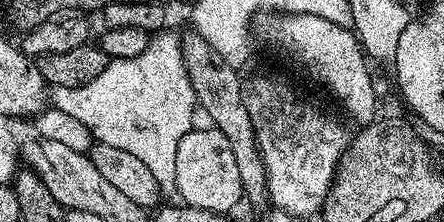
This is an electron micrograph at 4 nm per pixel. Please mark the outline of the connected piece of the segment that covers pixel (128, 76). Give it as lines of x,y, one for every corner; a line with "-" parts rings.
163,30
151,35
146,49
132,58
111,60
104,74
88,82
88,86
54,88
48,96
51,105
55,104
64,115
71,116
78,124
83,124
95,136
93,139
97,143
128,150
128,154
140,158
140,162
144,162
144,166
152,170
152,178
156,178
163,193
175,191
176,150
180,146
180,138
191,132
196,124
196,99
182,57
181,39
178,32
170,31

